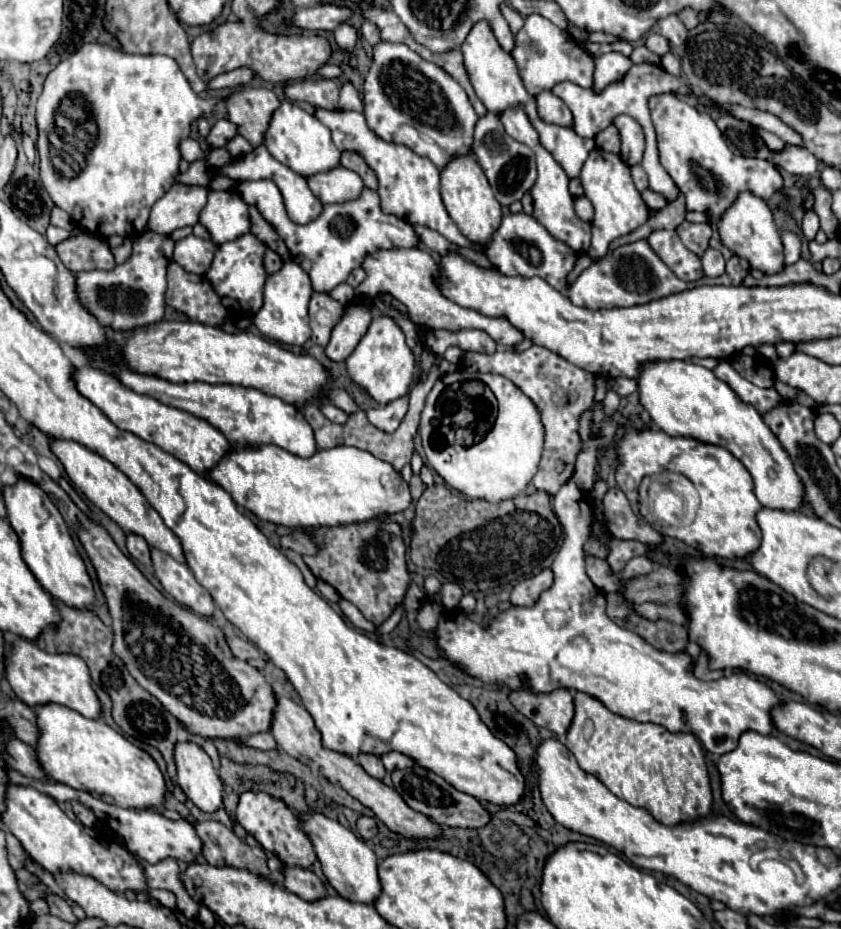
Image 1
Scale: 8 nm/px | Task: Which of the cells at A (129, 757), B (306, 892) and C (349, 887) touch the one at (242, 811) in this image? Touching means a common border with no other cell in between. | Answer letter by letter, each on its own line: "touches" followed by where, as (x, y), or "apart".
A: apart
B: touches (297, 866)
C: touches (307, 836)

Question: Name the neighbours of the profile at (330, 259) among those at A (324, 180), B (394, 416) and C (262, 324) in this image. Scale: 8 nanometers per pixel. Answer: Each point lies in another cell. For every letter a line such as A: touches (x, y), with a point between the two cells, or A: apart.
A: touches (345, 202)
B: apart
C: touches (305, 272)

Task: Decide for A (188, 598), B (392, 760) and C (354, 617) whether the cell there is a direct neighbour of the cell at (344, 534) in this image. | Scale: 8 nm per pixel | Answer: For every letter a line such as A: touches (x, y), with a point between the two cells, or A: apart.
A: apart
B: apart
C: touches (359, 611)

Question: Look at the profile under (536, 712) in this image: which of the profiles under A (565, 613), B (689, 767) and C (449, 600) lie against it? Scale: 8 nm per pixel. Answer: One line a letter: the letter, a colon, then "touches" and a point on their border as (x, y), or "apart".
A: touches (540, 692)
B: touches (573, 715)
C: apart

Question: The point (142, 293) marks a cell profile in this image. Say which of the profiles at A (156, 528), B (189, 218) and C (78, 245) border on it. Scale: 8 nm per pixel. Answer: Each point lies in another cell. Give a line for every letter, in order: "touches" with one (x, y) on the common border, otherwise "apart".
A: apart
B: touches (158, 232)
C: touches (95, 268)

